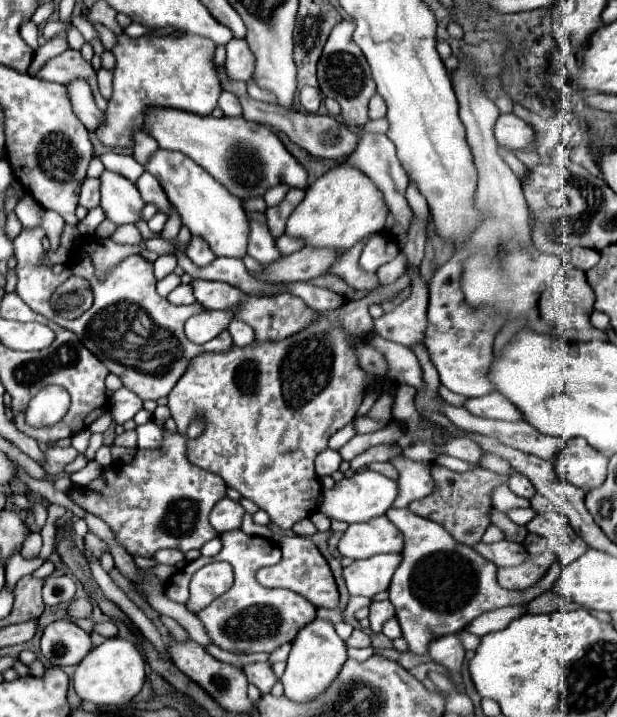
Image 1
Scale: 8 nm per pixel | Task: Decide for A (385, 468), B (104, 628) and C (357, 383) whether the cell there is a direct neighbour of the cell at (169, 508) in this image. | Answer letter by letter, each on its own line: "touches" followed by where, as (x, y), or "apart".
A: apart
B: apart
C: touches (202, 467)

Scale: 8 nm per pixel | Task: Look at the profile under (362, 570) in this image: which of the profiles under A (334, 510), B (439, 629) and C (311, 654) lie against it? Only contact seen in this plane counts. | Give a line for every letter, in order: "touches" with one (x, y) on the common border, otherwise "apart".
A: apart
B: touches (395, 571)
C: apart

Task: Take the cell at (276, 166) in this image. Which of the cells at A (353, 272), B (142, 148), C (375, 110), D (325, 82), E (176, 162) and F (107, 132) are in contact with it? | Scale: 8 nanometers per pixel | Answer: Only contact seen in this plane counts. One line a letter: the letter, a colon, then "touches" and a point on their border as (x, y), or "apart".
A: apart
B: touches (154, 139)
C: apart
D: apart
E: touches (205, 170)
F: touches (173, 108)

